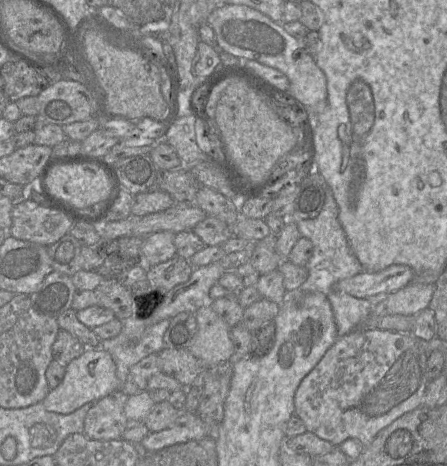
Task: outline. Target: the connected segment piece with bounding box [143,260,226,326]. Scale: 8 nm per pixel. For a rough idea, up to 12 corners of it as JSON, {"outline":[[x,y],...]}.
{"outline":[[222,260],[194,267],[189,279],[161,296],[147,326],[209,303],[225,273]]}

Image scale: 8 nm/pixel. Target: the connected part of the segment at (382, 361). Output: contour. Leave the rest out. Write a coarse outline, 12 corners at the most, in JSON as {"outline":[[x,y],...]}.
{"outline":[[360,327],[301,381],[294,414],[369,446],[423,404],[430,353]]}

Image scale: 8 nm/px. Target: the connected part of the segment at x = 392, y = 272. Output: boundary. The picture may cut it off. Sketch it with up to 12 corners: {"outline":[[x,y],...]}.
{"outline":[[409,266],[362,271],[332,289],[368,299],[398,291],[414,279]]}

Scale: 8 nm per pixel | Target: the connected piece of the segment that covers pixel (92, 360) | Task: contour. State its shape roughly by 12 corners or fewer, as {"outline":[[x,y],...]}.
{"outline":[[91,348],[42,400],[70,414],[121,388],[111,354]]}

